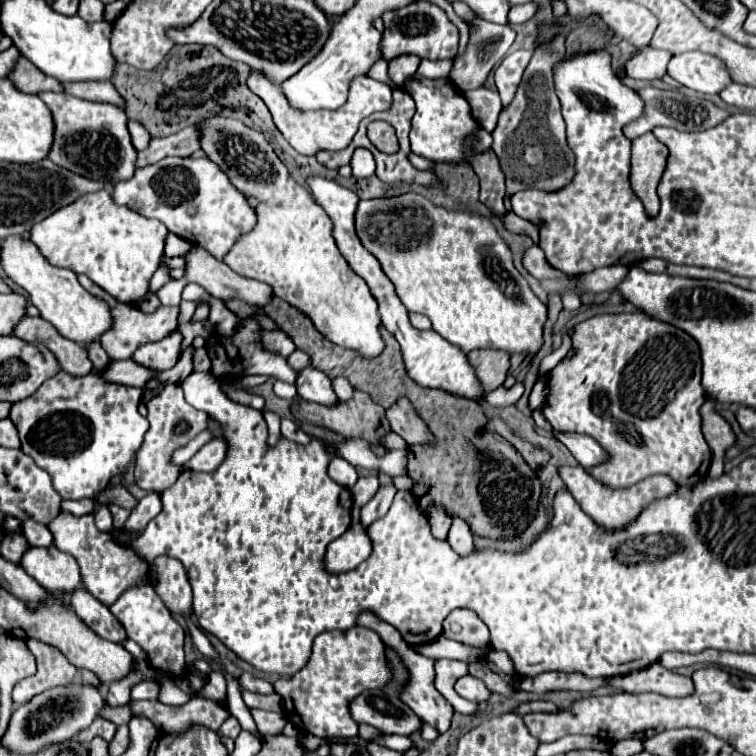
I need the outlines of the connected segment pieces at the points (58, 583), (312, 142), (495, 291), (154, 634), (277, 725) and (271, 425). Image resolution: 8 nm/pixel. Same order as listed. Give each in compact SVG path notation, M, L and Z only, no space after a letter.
M55 546L31 548L23 556L21 566L49 592L61 592L69 596L75 590L83 588L77 560L71 554L57 550Z
M253 72L247 80L249 88L267 104L271 116L273 116L273 122L279 132L285 136L285 140L301 154L307 154L307 156L313 156L317 150L341 150L345 148L357 128L359 128L359 122L373 114L373 78L369 76L357 76L353 82L351 82L351 92L349 92L349 98L347 102L337 108L337 110L315 110L315 112L297 112L293 110L287 102L285 102L285 96L281 92L279 86L271 84L269 80L265 80L259 72Z
M407 192L395 198L361 200L355 214L355 226L363 246L381 262L383 272L395 284L407 310L425 314L431 320L433 330L465 354L479 348L497 348L509 354L535 356L543 348L547 306L533 294L527 280L513 266L511 250L499 238L489 218L467 212L449 212L415 192Z
M151 584L127 590L109 610L125 626L127 636L131 640L135 640L147 652L147 660L153 668L161 668L165 672L171 672L173 676L179 676L187 670L185 668L185 656L183 656L185 632L177 624L177 620L171 616L171 612L167 610L167 606L157 596L157 592L153 590Z
M251 710L251 716L257 724L257 730L261 736L279 736L287 724L287 720L281 714L275 712L265 712L265 710Z
M265 412L265 422L267 422L267 428L269 428L269 440L273 440L271 442L271 446L273 444L277 444L277 430L279 430L279 416L277 414L273 414L273 412Z

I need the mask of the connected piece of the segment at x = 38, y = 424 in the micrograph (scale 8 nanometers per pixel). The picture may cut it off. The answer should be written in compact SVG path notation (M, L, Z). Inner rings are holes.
M59 372L43 382L35 394L15 402L9 418L19 430L21 450L49 472L61 498L81 500L105 490L109 480L123 474L141 448L149 422L137 412L139 400L139 388L105 382L95 372L79 378Z

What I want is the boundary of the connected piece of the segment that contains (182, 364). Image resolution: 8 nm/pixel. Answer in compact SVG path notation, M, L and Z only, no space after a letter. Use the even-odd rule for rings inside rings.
M191 344L191 346L181 354L179 362L177 362L173 368L169 368L169 370L159 372L157 378L159 378L163 384L179 384L179 382L183 382L183 380L193 372L193 354L195 354L195 348L193 348L193 344Z

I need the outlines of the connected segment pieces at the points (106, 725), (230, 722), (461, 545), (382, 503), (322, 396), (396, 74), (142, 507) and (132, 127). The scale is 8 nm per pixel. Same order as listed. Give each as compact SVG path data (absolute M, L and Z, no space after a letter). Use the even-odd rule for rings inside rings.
M99 716L99 718L95 718L95 722L87 730L83 730L79 734L79 742L83 742L87 746L95 736L101 736L107 742L111 742L111 738L115 736L115 730L117 730L117 726L113 722L109 722L109 720L105 720L105 718Z
M227 718L219 730L223 736L229 736L229 738L237 738L237 734L241 732L241 724L235 720L235 718Z
M453 518L453 526L451 526L451 532L449 532L449 544L461 556L471 554L471 550L475 550L473 534L471 534L471 530L469 530L465 520Z
M391 484L391 486L381 486L379 492L375 494L375 498L361 508L361 524L363 524L365 528L367 528L369 524L373 524L375 520L379 520L379 518L389 510L395 492L397 492L397 490L395 490L393 484Z
M309 366L299 372L297 378L297 394L307 402L315 402L321 406L337 406L337 394L333 390L331 380L325 372Z
M401 54L393 60L389 60L389 78L393 80L393 84L403 86L407 78L411 78L417 70L419 58L411 56L411 54Z
M151 492L139 500L137 508L129 516L129 520L125 522L125 528L127 530L143 530L147 526L147 522L151 518L155 518L159 512L161 512L161 498L157 492Z
M129 122L129 132L133 138L133 146L137 146L137 150L145 150L145 146L149 146L151 138L149 138L149 132L145 130L145 126L141 126L137 122Z

